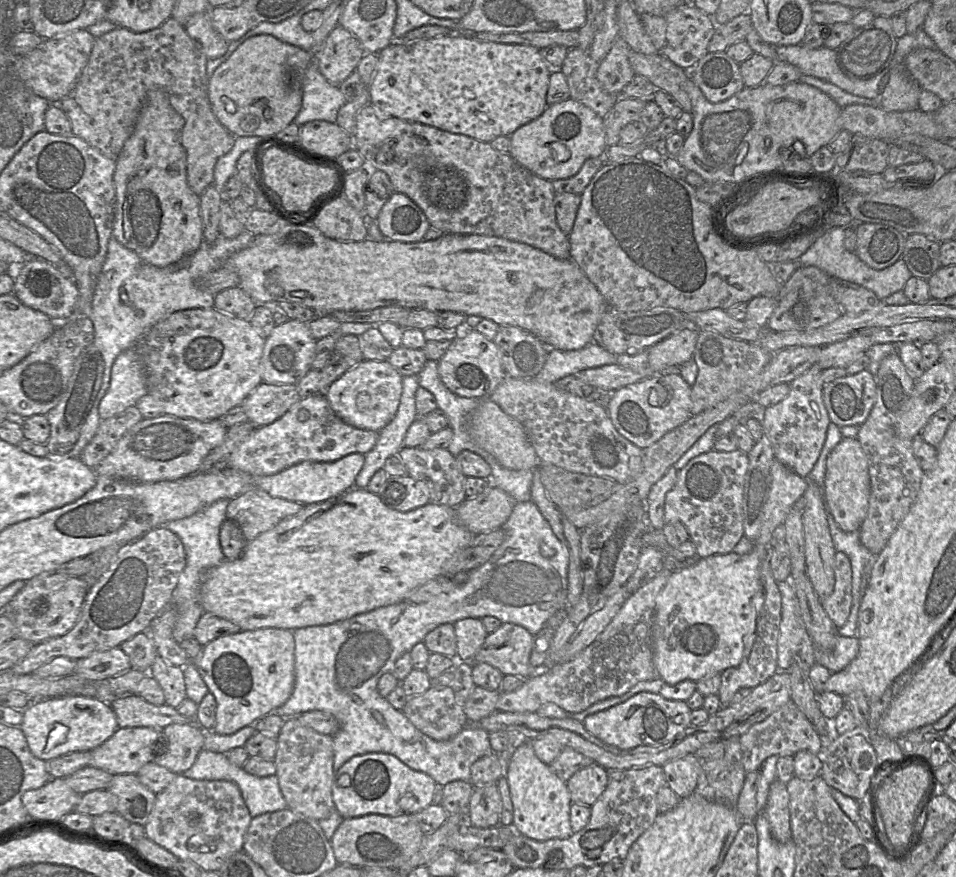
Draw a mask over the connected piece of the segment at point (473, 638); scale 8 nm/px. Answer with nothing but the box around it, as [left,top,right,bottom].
[453,618,488,662]

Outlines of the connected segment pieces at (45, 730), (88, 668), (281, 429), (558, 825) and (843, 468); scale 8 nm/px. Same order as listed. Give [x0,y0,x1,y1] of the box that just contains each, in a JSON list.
[[20,695,118,761],[74,646,130,680],[224,395,379,475],[504,739,573,841],[825,437,870,532]]

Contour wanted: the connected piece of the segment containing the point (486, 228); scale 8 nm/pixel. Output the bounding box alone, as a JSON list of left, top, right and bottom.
[353,103,571,259]

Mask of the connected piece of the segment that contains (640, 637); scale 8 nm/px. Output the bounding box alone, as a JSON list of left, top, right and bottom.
[496,569,672,713]

